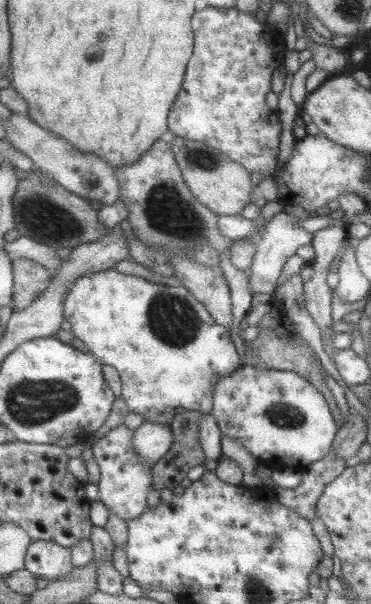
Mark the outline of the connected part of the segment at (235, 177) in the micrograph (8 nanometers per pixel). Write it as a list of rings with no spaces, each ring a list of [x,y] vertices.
[[[167,136],[171,151],[184,182],[189,191],[204,207],[219,215],[240,215],[245,205],[250,203],[249,197],[254,186],[249,180],[249,173],[240,163],[231,161],[221,151],[208,147],[203,143]]]

